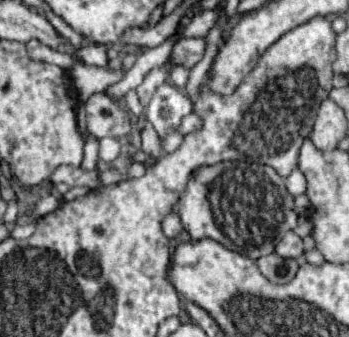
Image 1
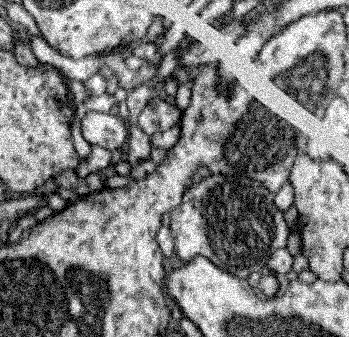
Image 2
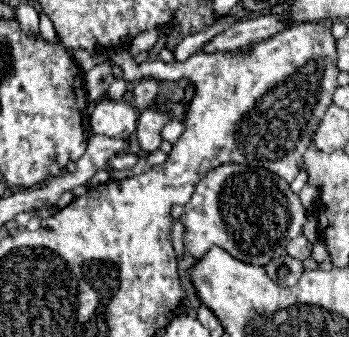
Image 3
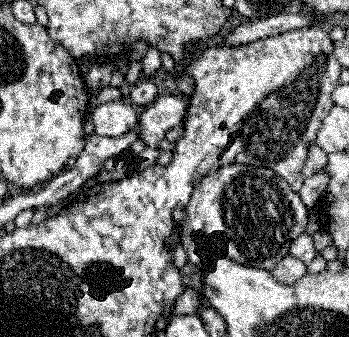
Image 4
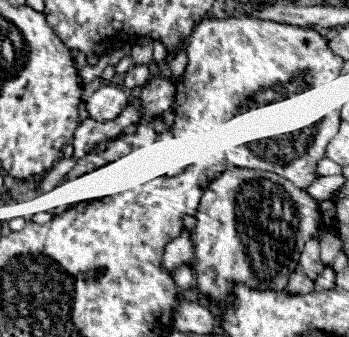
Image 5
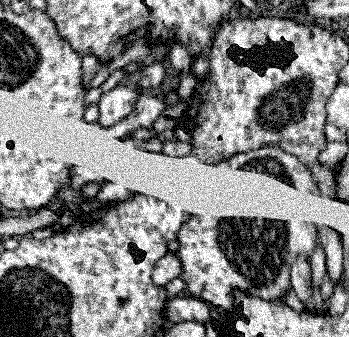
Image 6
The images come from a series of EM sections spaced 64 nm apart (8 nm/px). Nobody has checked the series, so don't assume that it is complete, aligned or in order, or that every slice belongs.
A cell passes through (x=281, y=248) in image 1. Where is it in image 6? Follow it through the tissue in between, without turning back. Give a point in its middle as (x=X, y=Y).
(x=301, y=279)

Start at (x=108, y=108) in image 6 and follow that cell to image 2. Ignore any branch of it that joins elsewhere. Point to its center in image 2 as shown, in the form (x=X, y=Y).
(x=107, y=130)

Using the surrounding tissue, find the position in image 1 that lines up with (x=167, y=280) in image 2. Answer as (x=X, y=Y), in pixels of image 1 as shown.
(x=177, y=268)

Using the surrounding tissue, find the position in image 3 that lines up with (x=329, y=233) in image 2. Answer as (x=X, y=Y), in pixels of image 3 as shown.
(x=343, y=217)

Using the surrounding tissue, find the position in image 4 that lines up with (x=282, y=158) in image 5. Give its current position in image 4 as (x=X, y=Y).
(x=276, y=149)

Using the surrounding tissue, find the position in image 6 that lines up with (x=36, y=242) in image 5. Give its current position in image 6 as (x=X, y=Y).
(x=33, y=256)

